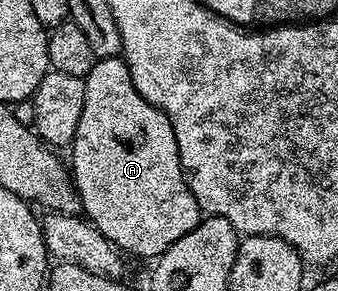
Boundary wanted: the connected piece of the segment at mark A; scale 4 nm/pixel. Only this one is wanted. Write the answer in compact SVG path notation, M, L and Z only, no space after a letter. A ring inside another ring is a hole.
M125 58L97 60L94 68L86 74L85 81L84 113L80 113L80 125L76 125L72 144L72 178L82 202L82 211L94 228L119 252L153 260L180 241L184 233L196 229L200 218L198 202L196 197L192 197L182 171L176 133L166 114L140 97Z

